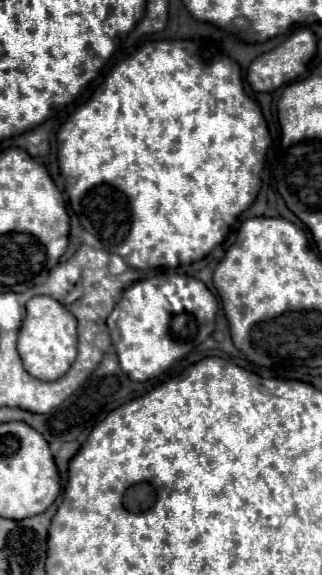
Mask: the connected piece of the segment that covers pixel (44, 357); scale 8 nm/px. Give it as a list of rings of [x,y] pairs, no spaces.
[[[37,295],[29,299],[27,315],[19,329],[17,351],[29,375],[41,381],[55,381],[63,377],[77,357],[77,319],[53,297]]]

